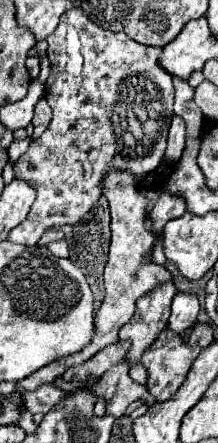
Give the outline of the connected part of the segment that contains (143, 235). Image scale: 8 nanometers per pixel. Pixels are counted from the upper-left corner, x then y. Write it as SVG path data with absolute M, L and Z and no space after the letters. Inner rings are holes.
M110 169L106 171L102 179L102 193L110 203L110 229L112 229L112 241L110 241L110 253L108 253L108 263L104 269L104 285L106 285L106 297L102 301L102 307L96 313L96 333L92 341L80 351L74 353L72 357L62 357L60 361L52 361L52 365L46 365L44 369L38 369L36 373L28 375L24 381L18 383L18 391L34 391L44 383L54 383L68 367L80 365L88 361L94 353L104 349L106 345L112 345L118 341L118 331L124 323L128 323L134 315L136 309L136 299L150 293L158 285L172 281L172 275L166 271L166 267L144 263L144 255L150 253L152 243L154 243L154 233L146 229L146 195L144 189L140 189L140 181L124 171L124 169Z

